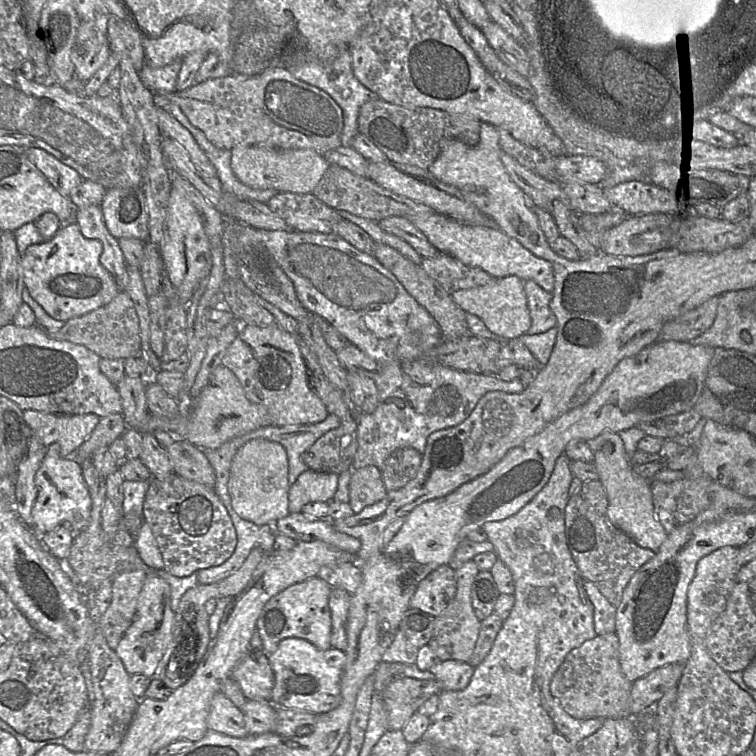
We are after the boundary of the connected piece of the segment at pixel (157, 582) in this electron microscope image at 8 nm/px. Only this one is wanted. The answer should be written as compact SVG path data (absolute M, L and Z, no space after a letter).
M147 574L133 621L114 649L129 675L141 674L149 679L155 678L158 664L172 639L174 616L169 585L157 574Z

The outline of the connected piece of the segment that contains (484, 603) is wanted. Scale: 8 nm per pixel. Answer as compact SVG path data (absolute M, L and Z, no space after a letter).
M479 571L470 595L473 611L479 621L483 621L493 613L499 595L491 572Z

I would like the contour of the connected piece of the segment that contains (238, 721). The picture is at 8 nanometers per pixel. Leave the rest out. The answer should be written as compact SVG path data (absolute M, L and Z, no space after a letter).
M222 691L212 699L207 723L211 731L235 738L249 736L243 713Z

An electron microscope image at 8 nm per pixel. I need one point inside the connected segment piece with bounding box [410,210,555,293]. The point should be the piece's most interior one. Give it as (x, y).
(490, 249)

